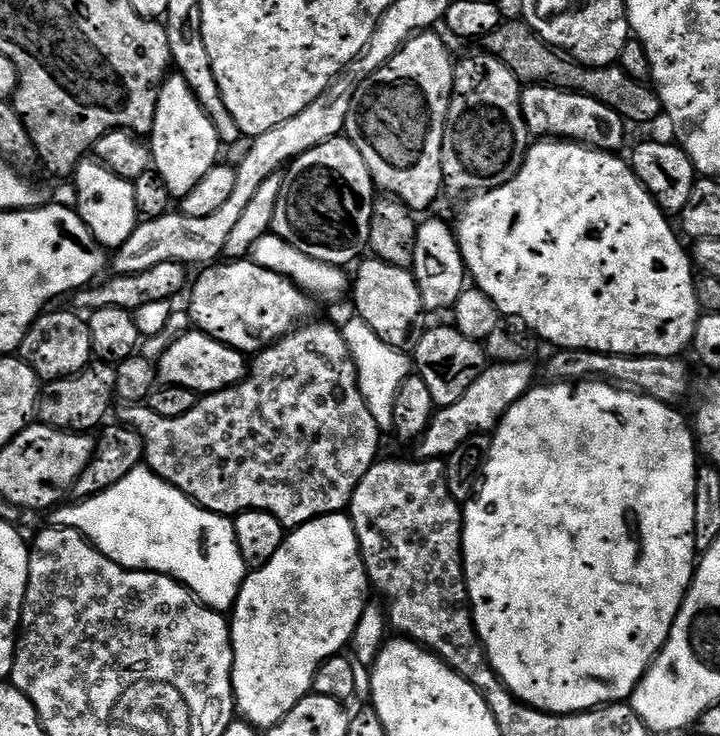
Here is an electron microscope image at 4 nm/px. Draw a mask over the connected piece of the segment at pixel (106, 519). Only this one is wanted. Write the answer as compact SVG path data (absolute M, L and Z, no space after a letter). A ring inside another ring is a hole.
M147 466L130 470L130 474L122 478L122 482L114 482L110 490L102 490L102 494L92 496L89 500L57 507L51 516L53 525L81 532L84 539L94 545L103 556L124 568L172 576L179 584L187 586L200 599L201 604L216 612L231 613L236 606L240 587L250 572L242 558L242 550L238 550L235 523L229 517L220 516L195 504L190 497L182 494L182 490L170 486Z

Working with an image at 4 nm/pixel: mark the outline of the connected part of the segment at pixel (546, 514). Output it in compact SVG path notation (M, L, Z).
M578 380L575 382L544 382L539 386L532 387L529 392L510 410L500 423L496 425L491 433L492 445L488 461L484 463L484 474L482 483L475 496L463 505L464 513L464 577L468 587L468 602L472 609L472 621L476 627L476 632L480 636L480 641L484 644L484 654L488 657L488 663L498 674L498 678L503 682L516 699L529 704L532 708L537 708L543 712L557 712L558 714L570 714L571 712L585 712L591 708L601 708L604 704L618 704L627 701L631 697L632 691L639 686L640 680L652 667L653 660L664 648L664 643L668 640L670 630L674 626L674 618L682 606L684 596L688 588L692 585L692 577L696 574L698 563L698 549L696 547L696 535L694 534L694 494L696 493L696 473L698 463L698 445L694 435L694 428L691 423L684 421L684 416L673 405L663 404L654 398L644 395L643 392L621 388L606 380Z

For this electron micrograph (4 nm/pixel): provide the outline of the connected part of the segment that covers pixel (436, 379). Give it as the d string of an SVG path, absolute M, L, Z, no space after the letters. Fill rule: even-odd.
M454 326L432 328L429 332L427 329L416 343L414 355L415 371L422 378L422 382L426 382L430 394L434 394L437 409L458 402L458 398L462 398L462 394L466 394L466 390L474 386L476 379L484 373L490 363L484 353L483 343L466 338L466 334L462 334Z

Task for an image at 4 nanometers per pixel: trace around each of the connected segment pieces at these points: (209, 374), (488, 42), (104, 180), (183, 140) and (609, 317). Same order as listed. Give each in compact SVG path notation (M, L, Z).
M199 330L181 333L164 350L160 359L155 361L155 365L156 375L161 385L182 386L197 394L221 392L240 383L247 376L250 367L245 353L234 350Z
M516 18L509 24L508 21L501 23L499 28L484 36L482 47L487 55L501 60L520 79L521 85L548 84L552 88L561 88L567 92L583 92L584 95L593 96L598 102L610 106L610 110L623 116L632 126L661 119L660 96L656 93L655 87L649 86L645 81L630 78L630 74L626 74L626 70L619 66L587 68L584 64L551 48L529 24L524 23L523 19Z
M95 158L80 161L74 173L76 180L76 212L86 222L90 234L105 250L118 250L134 234L138 217L134 206L134 186L131 180L118 178L105 164Z
M179 74L169 75L160 87L158 110L154 114L154 126L150 133L150 147L154 170L162 174L166 190L174 198L183 198L210 174L210 170L221 159L222 145L214 130L214 122L198 106L198 98L186 86Z
M540 142L529 151L520 174L511 184L498 186L495 192L487 193L486 198L472 198L467 201L464 216L454 220L456 240L464 253L464 267L470 273L475 287L484 292L496 303L496 309L505 317L513 316L521 320L529 333L537 332L542 339L556 350L574 352L608 352L612 356L674 356L689 351L696 333L698 305L696 303L696 281L688 280L690 256L680 249L680 244L672 240L672 228L664 224L666 213L657 208L649 197L648 191L640 184L640 179L632 175L631 167L620 158L610 158L609 153L586 150L585 145L575 142Z

